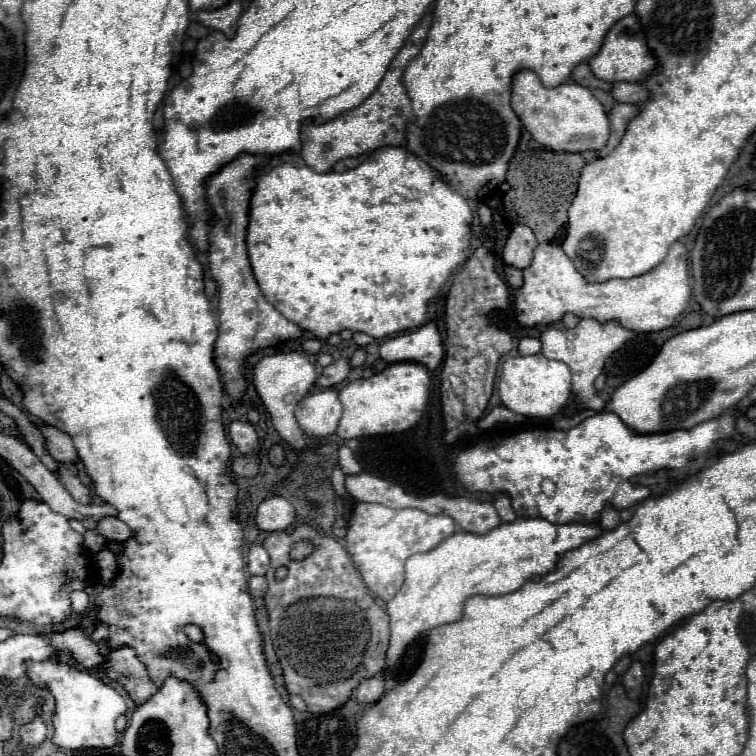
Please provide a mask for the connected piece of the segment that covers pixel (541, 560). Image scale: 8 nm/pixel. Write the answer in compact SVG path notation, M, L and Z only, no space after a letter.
M518 518L512 524L500 524L498 528L490 530L488 534L456 532L448 540L440 542L440 546L432 548L430 552L410 556L404 566L406 568L404 586L386 604L388 616L390 616L390 644L388 644L388 652L386 652L384 674L396 670L396 664L400 662L400 656L404 654L406 646L412 640L416 640L420 634L430 632L436 626L452 624L452 622L460 620L464 614L464 602L468 598L514 592L532 576L542 576L542 574L552 572L562 554L566 554L568 550L574 550L576 546L582 546L584 542L590 542L592 538L598 538L598 536L600 536L598 524L550 524L542 518Z

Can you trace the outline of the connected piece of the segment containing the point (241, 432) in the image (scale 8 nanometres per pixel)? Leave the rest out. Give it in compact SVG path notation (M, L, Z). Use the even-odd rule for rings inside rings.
M232 422L228 428L228 436L242 454L250 454L258 446L258 436L248 422Z

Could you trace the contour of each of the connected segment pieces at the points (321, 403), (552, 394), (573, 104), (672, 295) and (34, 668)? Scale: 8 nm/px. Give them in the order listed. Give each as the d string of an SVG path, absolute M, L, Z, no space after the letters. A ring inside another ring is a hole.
M318 390L310 392L296 406L296 420L308 436L324 438L334 434L342 416L342 406L338 400L338 390Z
M542 354L516 356L516 358L508 358L502 364L498 392L502 404L516 414L532 416L532 418L552 418L566 406L570 398L572 374L564 362L544 358Z
M522 70L512 82L512 108L532 138L554 152L596 152L606 146L610 136L608 112L588 88L576 82L544 88L534 72Z
M674 242L666 258L650 272L636 278L608 280L602 284L588 284L582 274L576 272L572 260L560 246L538 244L532 264L524 270L524 286L514 294L514 308L522 326L554 324L556 320L562 320L566 312L572 312L580 318L596 318L600 322L618 320L622 326L636 332L658 332L670 328L688 308L690 294L688 252L682 242Z
M44 660L28 664L28 676L36 686L48 686L56 698L54 714L54 744L62 750L82 750L82 748L112 748L118 742L118 732L114 722L118 716L126 714L124 698L100 678L86 670L78 670L70 664Z

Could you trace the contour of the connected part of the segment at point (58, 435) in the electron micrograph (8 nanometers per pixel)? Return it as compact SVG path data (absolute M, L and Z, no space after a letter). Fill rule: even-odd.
M38 426L38 428L44 434L46 444L48 444L46 448L54 456L54 460L70 462L70 464L78 462L78 454L76 454L74 442L72 442L72 438L66 432L62 432L62 430L54 428L54 426Z

